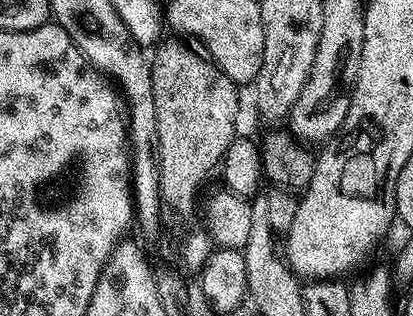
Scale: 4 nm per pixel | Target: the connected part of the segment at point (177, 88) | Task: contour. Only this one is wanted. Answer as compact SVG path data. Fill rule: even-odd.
M161 42L155 48L156 59L152 64L152 96L156 114L156 142L154 150L160 173L160 201L165 212L188 215L196 207L200 186L208 179L212 170L217 170L224 158L226 149L237 138L236 114L240 111L240 95L237 84L226 73L222 73L210 59L203 54L195 55L178 43Z

